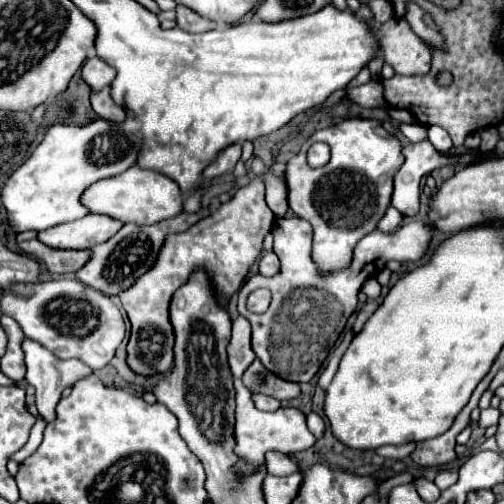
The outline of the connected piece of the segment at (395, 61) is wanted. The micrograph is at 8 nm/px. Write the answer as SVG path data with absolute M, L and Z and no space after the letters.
M393 17L375 33L383 59L399 75L421 75L431 69L431 53L427 45L411 31L409 23Z

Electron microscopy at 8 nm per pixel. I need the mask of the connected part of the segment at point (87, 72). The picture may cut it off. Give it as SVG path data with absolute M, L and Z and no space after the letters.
M93 57L93 59L85 61L85 65L81 69L81 77L91 87L91 93L99 93L103 87L107 87L113 81L115 71L103 59Z

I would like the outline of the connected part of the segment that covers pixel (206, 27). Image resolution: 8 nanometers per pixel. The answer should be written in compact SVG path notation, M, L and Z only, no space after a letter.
M177 7L177 27L187 31L187 33L205 33L205 31L211 31L215 27L219 27L217 23L197 15L195 11L189 11L185 7Z

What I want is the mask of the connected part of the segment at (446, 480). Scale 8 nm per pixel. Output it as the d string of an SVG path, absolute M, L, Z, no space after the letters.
M439 471L439 475L435 477L435 483L439 485L439 489L447 489L457 481L457 473L455 471Z

